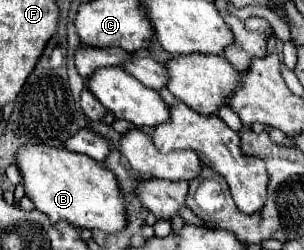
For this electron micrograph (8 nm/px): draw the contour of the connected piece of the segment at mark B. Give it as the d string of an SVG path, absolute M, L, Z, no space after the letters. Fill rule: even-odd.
M25 146L17 154L17 166L23 174L25 194L33 200L37 210L51 218L51 222L67 220L75 228L103 230L105 234L119 232L127 226L127 204L117 176L97 160L69 152L67 148Z

